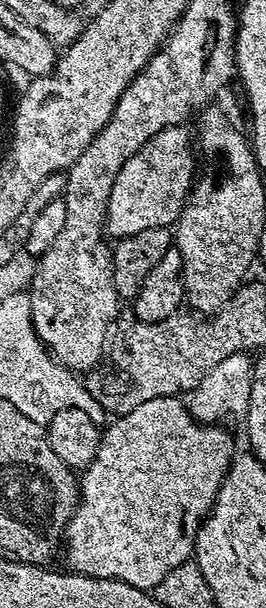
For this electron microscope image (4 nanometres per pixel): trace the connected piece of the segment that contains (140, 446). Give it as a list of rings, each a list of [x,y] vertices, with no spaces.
[[[180,396],[150,398],[125,416],[116,416],[103,429],[94,462],[79,477],[80,502],[62,541],[65,565],[78,576],[121,580],[145,590],[158,586],[174,566],[193,559],[200,524],[212,508],[233,455],[232,436],[224,426],[193,420]]]

